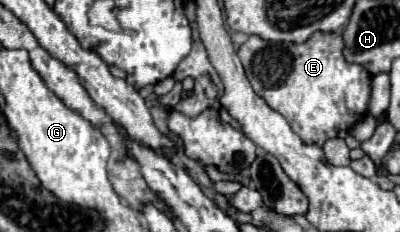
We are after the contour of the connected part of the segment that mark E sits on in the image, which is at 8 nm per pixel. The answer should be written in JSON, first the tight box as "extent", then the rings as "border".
{"extent":[238,32,370,146],"border":[[[316,32],[302,44],[284,44],[284,42],[266,42],[260,36],[248,36],[248,40],[238,48],[238,56],[244,64],[246,76],[256,94],[260,94],[270,108],[280,112],[292,130],[304,140],[304,144],[322,146],[326,140],[336,138],[340,130],[354,128],[368,114],[370,100],[370,74],[360,64],[348,64],[342,56],[344,40],[342,34]]]}

